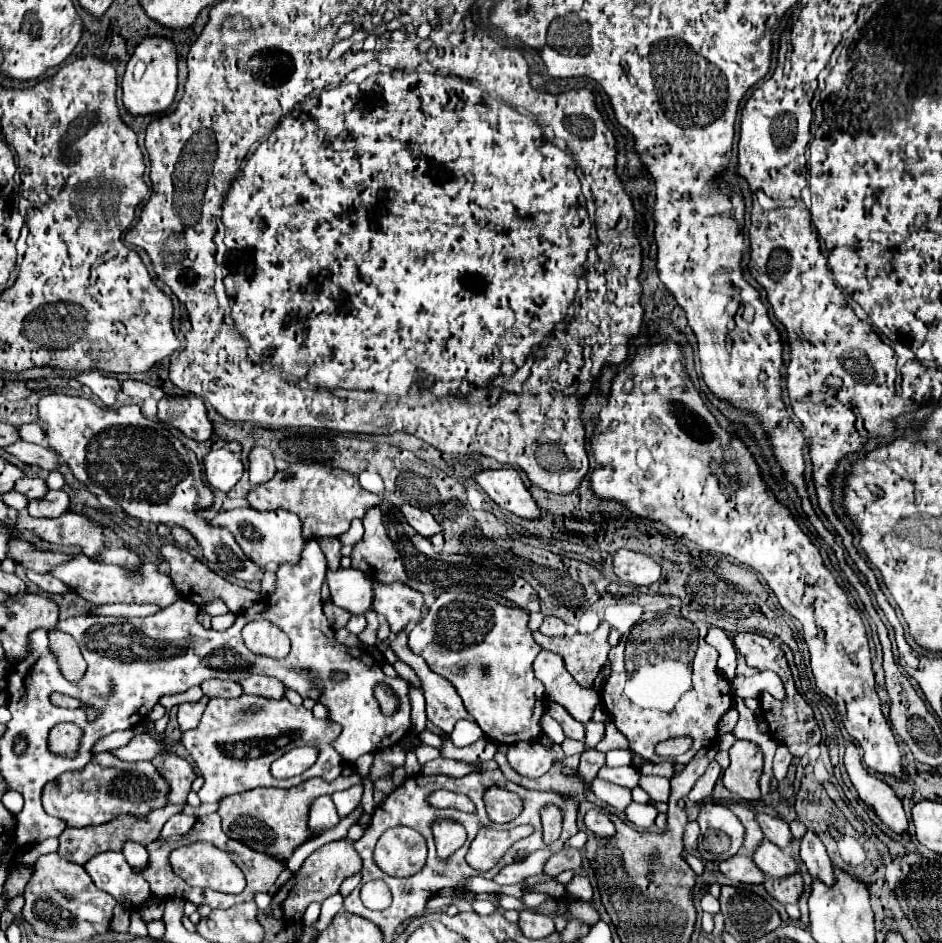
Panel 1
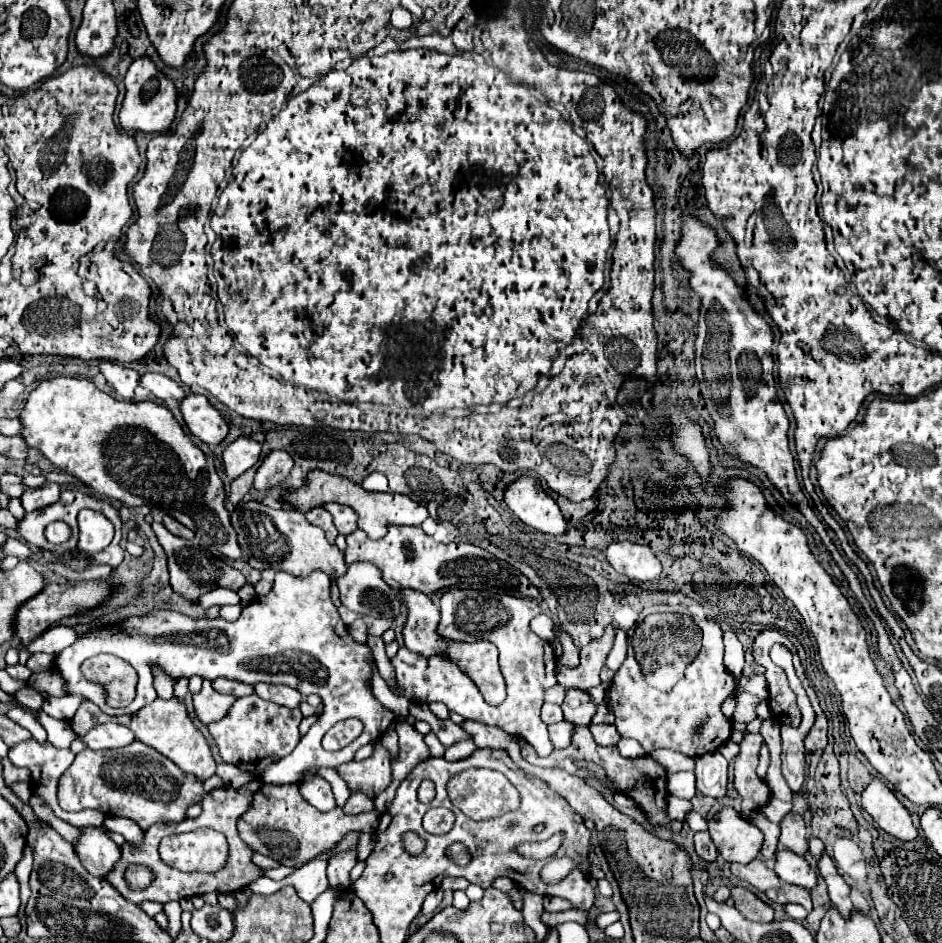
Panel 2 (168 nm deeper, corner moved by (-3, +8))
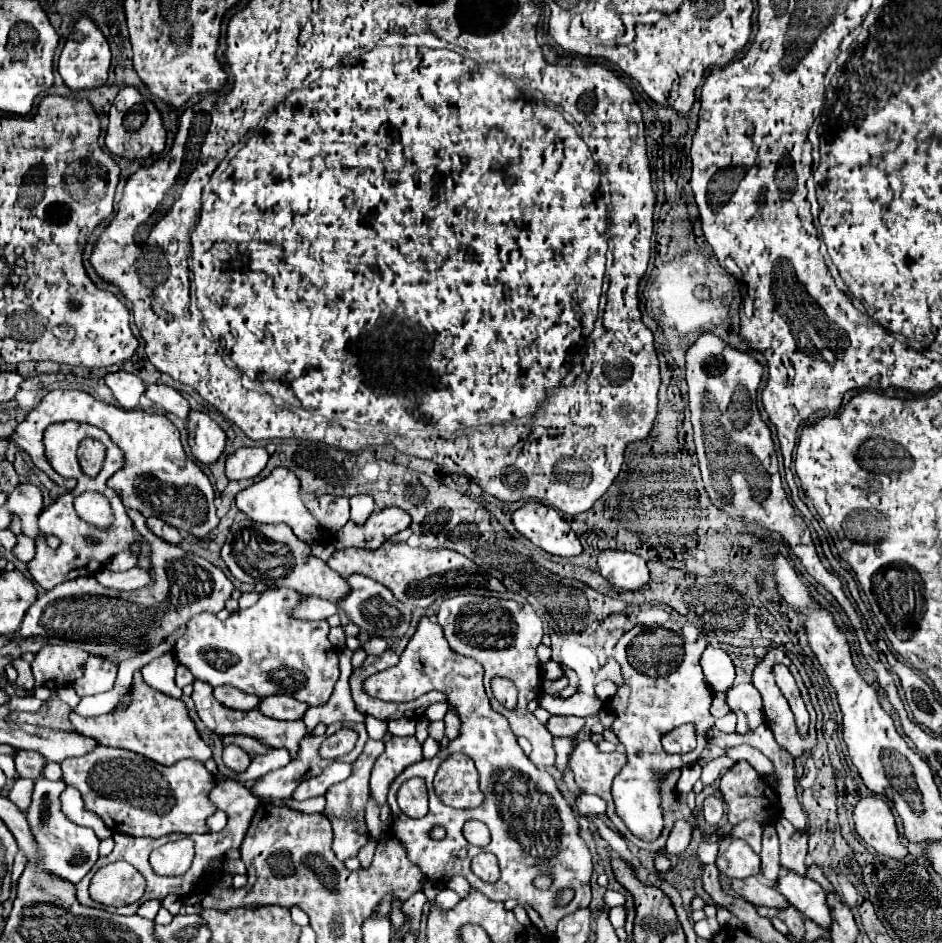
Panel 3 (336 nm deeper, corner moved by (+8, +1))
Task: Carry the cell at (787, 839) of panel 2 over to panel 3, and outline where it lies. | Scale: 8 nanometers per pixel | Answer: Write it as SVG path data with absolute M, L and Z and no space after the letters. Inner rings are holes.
M776 822L776 832L780 838L780 862L786 870L792 870L800 876L806 874L806 854L808 854L808 838L800 834L790 822Z

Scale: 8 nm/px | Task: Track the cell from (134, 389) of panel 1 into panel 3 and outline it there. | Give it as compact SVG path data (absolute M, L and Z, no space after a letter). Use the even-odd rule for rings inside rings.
M152 384L152 386L148 386L146 396L152 402L164 406L166 412L172 412L172 414L176 414L178 418L184 418L184 420L188 418L190 404L178 390L170 388L170 386L164 386L164 384Z

